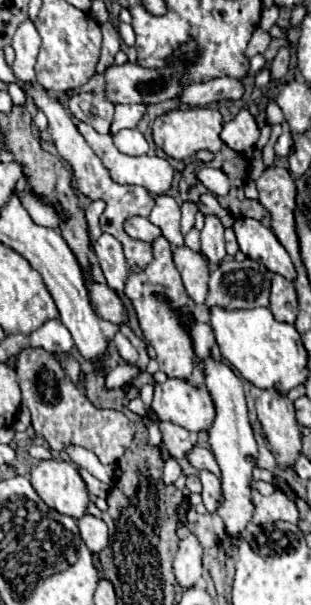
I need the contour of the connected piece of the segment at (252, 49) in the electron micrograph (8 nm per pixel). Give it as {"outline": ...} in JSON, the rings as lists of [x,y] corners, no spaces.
{"outline":[[[258,28],[258,30],[253,33],[252,40],[248,43],[245,56],[248,56],[248,59],[250,59],[256,54],[262,54],[262,52],[268,48],[268,44],[270,44],[268,32],[264,32],[264,30]]]}

